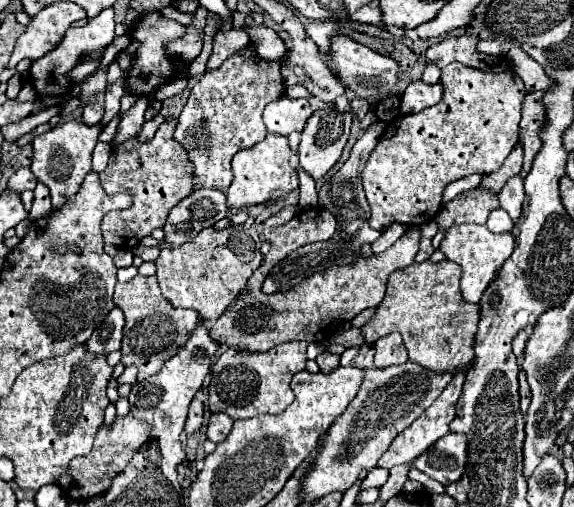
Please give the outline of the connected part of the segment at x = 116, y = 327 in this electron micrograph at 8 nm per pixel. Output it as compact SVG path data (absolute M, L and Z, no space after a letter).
M114 307L106 321L96 327L96 331L92 333L88 345L88 351L92 353L112 353L116 349L122 347L122 329L124 329L124 315L120 311L120 307Z

